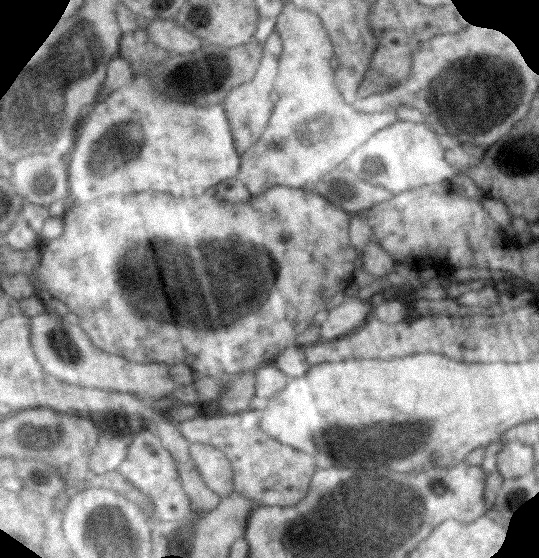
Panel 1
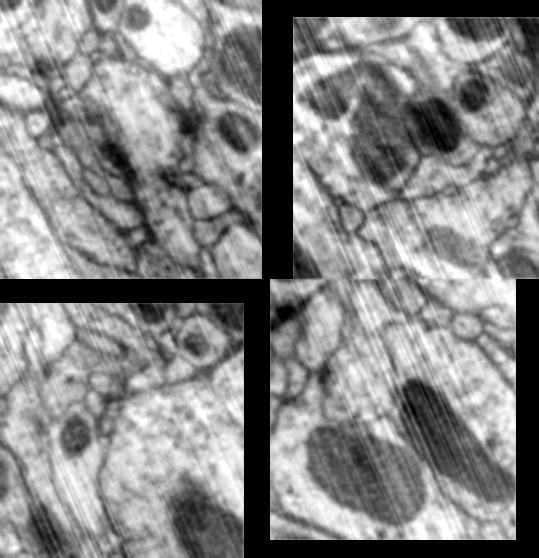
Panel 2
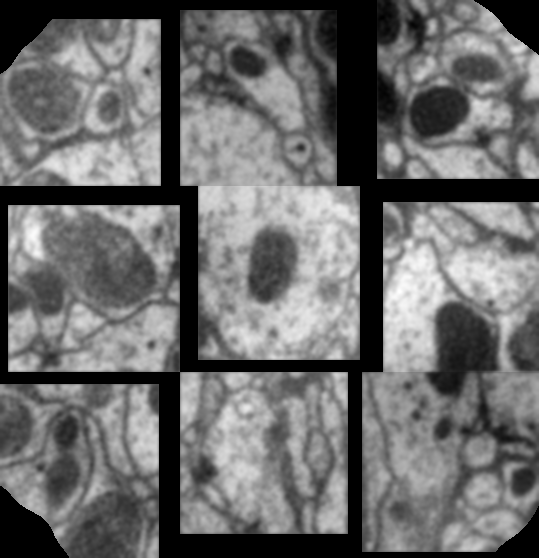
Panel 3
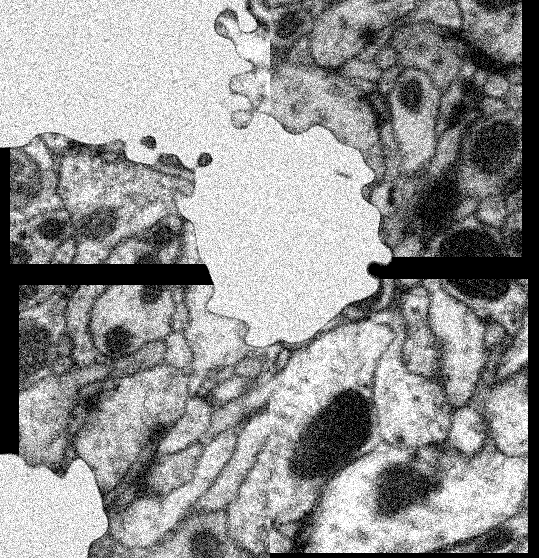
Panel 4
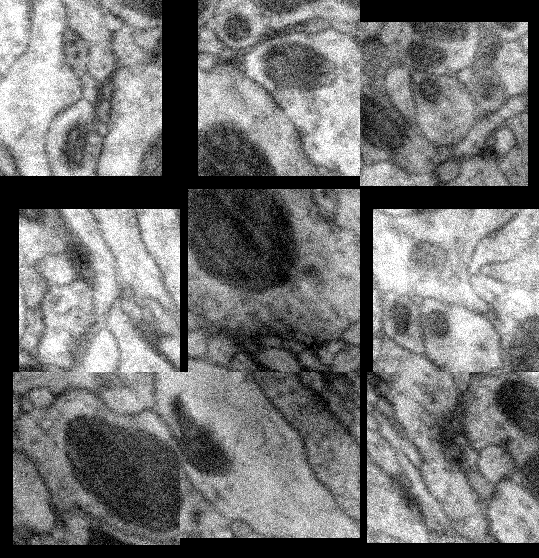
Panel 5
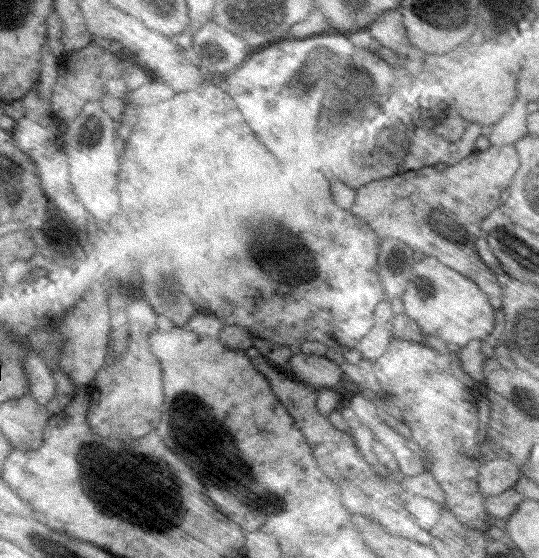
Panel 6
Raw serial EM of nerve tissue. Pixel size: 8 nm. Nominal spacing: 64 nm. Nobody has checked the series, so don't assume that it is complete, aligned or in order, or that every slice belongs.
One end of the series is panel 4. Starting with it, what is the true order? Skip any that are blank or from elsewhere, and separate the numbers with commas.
4, 3, 6, 2, 1, 5

